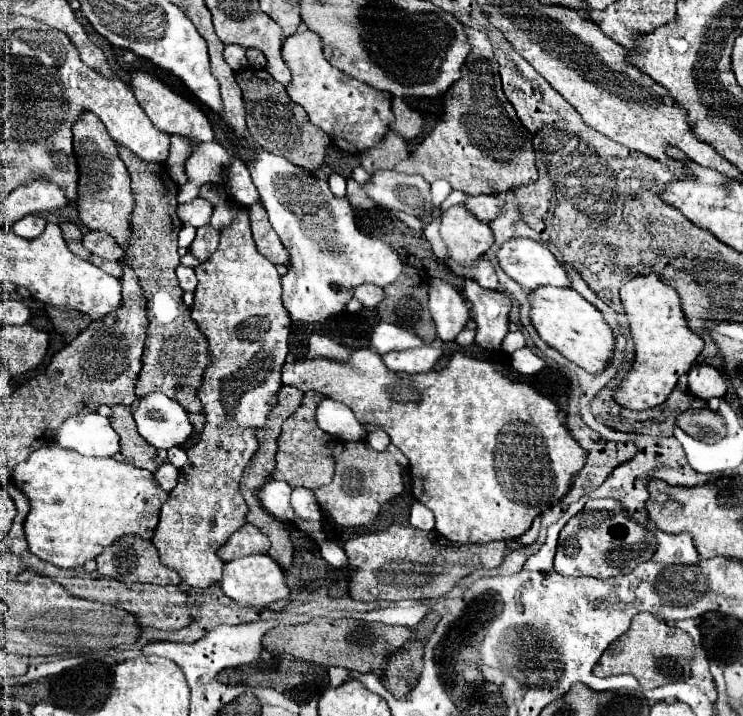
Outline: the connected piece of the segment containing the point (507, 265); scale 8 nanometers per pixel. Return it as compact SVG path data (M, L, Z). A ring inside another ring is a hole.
M513 237L497 251L497 261L505 275L517 281L525 291L537 289L539 285L569 287L569 277L553 253L531 239Z

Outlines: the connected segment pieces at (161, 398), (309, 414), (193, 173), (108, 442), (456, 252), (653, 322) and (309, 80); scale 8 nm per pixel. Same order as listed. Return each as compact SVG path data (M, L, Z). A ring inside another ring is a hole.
M161 393L141 397L133 415L139 435L157 449L181 445L193 431L187 411L175 399Z
M305 391L301 399L300 406L295 413L285 419L283 429L277 437L277 455L275 455L275 469L271 473L271 477L285 481L287 485L291 485L291 489L295 487L307 487L307 489L317 489L321 485L327 485L333 479L333 437L323 433L317 423L315 423L315 410L319 401L323 399L321 393L317 391Z
M215 141L201 143L201 147L187 159L185 171L189 181L179 187L177 201L189 203L199 195L199 187L205 183L221 183L223 173L229 167L229 153Z
M99 413L67 417L53 433L53 443L93 457L113 457L119 453L119 435L113 431L109 419Z
M453 205L441 215L439 233L447 245L449 257L463 265L473 265L493 243L489 225L475 219L461 205Z
M659 275L633 277L619 289L619 295L629 321L631 339L635 341L635 359L621 385L613 389L613 401L633 411L653 409L669 397L679 377L691 369L703 349L703 339L687 327L679 307L679 295L667 287Z
M313 31L287 37L283 41L283 59L293 73L293 79L287 85L289 97L307 111L309 119L321 127L339 149L361 153L383 139L389 123L393 121L391 95L331 67L323 57L321 39Z

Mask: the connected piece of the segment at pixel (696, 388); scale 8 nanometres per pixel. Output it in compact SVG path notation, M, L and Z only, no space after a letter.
M693 365L687 375L687 389L697 399L709 401L713 397L723 397L727 391L723 375L709 365Z

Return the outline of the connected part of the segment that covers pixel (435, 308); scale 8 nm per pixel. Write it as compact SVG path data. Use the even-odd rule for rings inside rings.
M437 277L429 283L429 311L441 341L453 341L469 319L469 309L463 297Z

